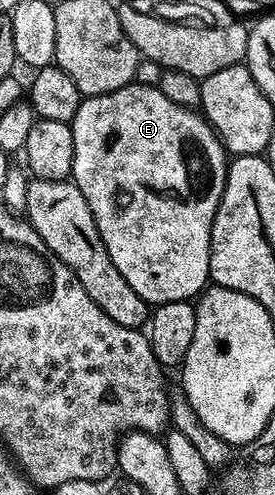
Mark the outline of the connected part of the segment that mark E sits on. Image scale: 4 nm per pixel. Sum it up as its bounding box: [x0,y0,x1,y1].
[71,84,229,306]

